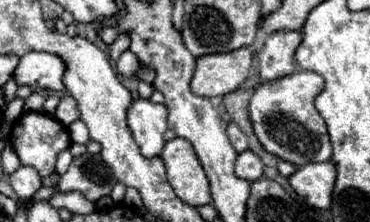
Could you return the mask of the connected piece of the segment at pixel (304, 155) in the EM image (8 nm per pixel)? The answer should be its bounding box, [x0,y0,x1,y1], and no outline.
[250,69,332,167]

